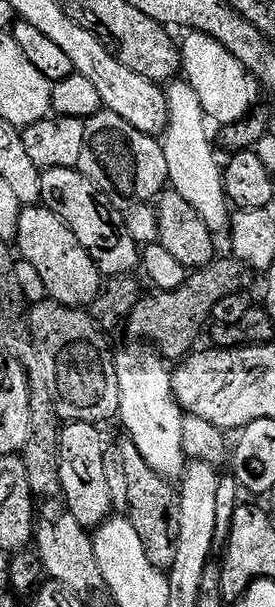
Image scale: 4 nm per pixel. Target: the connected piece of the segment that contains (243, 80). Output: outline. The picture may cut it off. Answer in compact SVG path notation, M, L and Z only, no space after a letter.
M191 32L186 36L188 38L181 42L181 74L191 85L193 92L197 92L197 100L201 100L204 115L220 127L241 120L253 107L253 82L247 69L237 60L237 56L233 56L233 52L217 44L217 40L209 35Z

